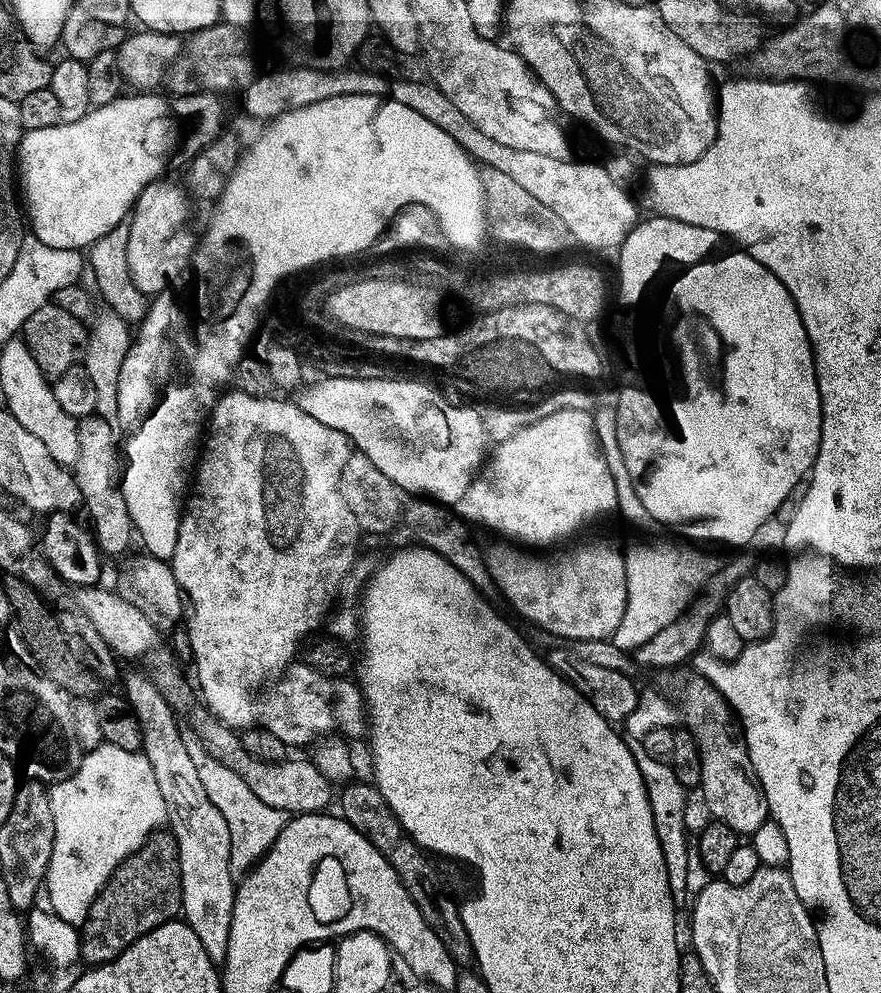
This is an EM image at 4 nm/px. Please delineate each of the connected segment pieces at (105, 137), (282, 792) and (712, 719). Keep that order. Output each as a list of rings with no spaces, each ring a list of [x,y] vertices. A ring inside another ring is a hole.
[[[199,92],[196,96],[173,96],[171,94],[163,94],[164,96],[156,96],[160,94],[132,94],[136,96],[121,95],[114,102],[107,103],[106,106],[89,109],[88,113],[80,119],[76,119],[72,123],[61,121],[54,126],[45,129],[32,130],[25,132],[21,141],[16,146],[16,166],[22,172],[24,178],[24,186],[22,188],[22,196],[26,198],[24,201],[24,210],[30,227],[31,235],[38,238],[40,242],[46,246],[52,246],[54,249],[89,249],[94,241],[104,237],[120,223],[123,223],[129,213],[136,207],[136,198],[142,194],[142,190],[146,190],[146,186],[150,186],[155,180],[161,179],[171,168],[183,169],[192,159],[200,153],[206,146],[210,146],[210,142],[214,142],[222,134],[220,128],[220,119],[224,116],[224,104],[219,95],[210,92]]]
[[[208,718],[208,721],[203,724],[200,736],[201,739],[204,740],[208,752],[217,760],[221,760],[224,765],[234,769],[242,780],[246,782],[247,786],[250,787],[250,790],[253,790],[254,794],[257,794],[258,798],[268,806],[282,809],[289,814],[303,814],[305,812],[323,811],[324,809],[327,809],[326,806],[329,804],[331,798],[333,801],[333,785],[323,776],[322,772],[318,770],[311,759],[305,758],[305,760],[293,760],[293,758],[287,758],[280,762],[268,762],[256,758],[243,748],[241,737],[237,734],[235,729],[214,718]]]
[[[697,672],[684,675],[674,684],[683,725],[695,735],[702,759],[699,795],[715,821],[722,822],[738,836],[751,836],[769,819],[768,803],[757,782],[744,734],[735,712],[724,696]]]

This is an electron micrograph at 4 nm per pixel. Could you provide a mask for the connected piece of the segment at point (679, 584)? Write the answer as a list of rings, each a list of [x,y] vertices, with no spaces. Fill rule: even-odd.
[[[620,464],[615,467],[614,474],[618,490],[619,513],[638,530],[629,548],[626,548],[624,552],[626,590],[628,591],[626,611],[622,622],[610,639],[618,648],[634,652],[652,640],[654,635],[664,630],[670,622],[676,620],[684,608],[699,595],[708,579],[720,569],[722,562],[698,549],[701,547],[677,537],[672,538],[671,533],[658,534],[660,530],[656,520],[638,498],[636,484],[630,478],[629,471]]]

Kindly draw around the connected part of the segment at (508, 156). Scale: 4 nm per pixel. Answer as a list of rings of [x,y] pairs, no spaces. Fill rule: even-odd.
[[[304,65],[287,67],[270,74],[263,73],[248,88],[243,89],[244,108],[252,117],[265,119],[264,121],[273,120],[282,113],[313,105],[314,102],[325,101],[330,97],[385,97],[388,94],[389,99],[417,111],[440,130],[446,131],[446,134],[458,142],[464,152],[477,163],[509,175],[518,186],[524,187],[537,198],[538,202],[550,207],[570,230],[577,245],[582,244],[592,250],[619,249],[630,230],[639,223],[640,214],[628,196],[630,194],[627,189],[614,184],[601,163],[578,162],[579,159],[576,158],[564,160],[532,150],[517,150],[512,146],[505,146],[502,142],[487,137],[482,130],[478,130],[466,114],[430,82],[396,79],[389,82],[387,77],[350,66],[330,71],[308,68]],[[388,83],[392,83],[390,92],[387,92]]]

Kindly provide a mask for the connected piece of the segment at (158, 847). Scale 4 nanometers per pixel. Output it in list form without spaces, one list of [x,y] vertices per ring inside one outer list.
[[[168,830],[153,832],[136,852],[131,853],[110,874],[104,889],[90,906],[88,916],[79,929],[80,957],[85,965],[95,966],[113,960],[122,950],[126,950],[135,940],[145,936],[150,930],[162,926],[167,920],[175,920],[181,915],[183,902],[182,871],[179,865],[179,852],[175,838]]]

